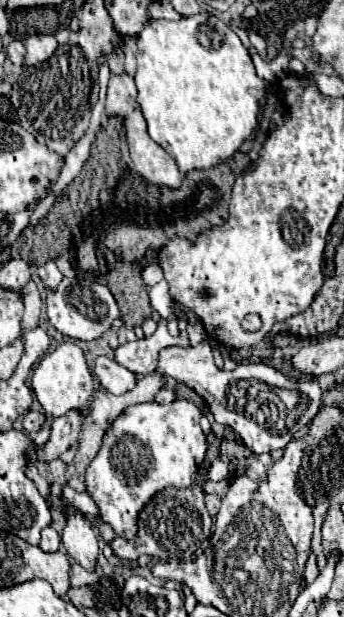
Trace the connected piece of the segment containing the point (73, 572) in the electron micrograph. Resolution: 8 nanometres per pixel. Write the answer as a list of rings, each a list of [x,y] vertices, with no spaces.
[[[74,563],[72,569],[70,569],[70,585],[72,585],[72,587],[90,585],[90,583],[98,581],[100,577],[102,577],[102,569],[100,569],[100,565],[96,565],[94,571],[88,571],[88,569],[80,567],[78,563]]]

